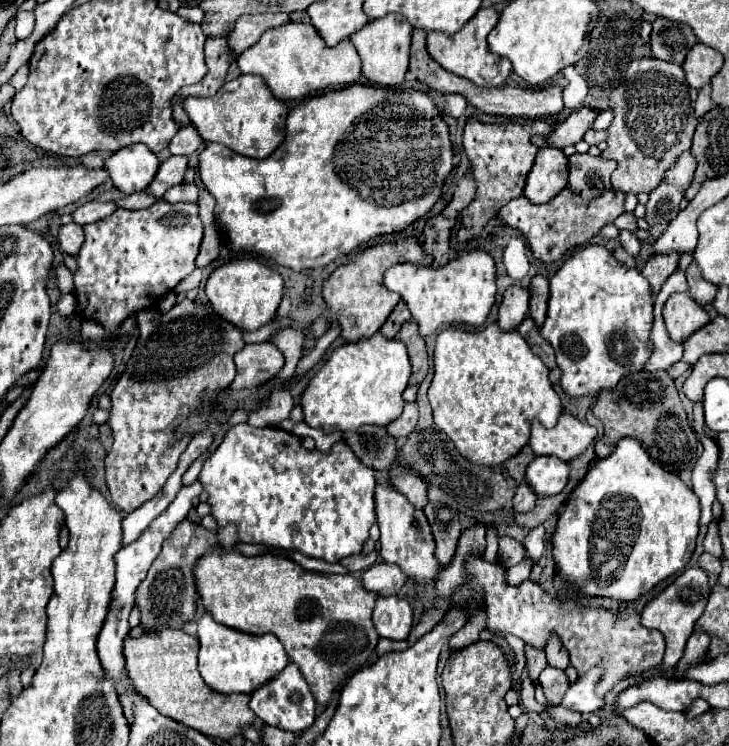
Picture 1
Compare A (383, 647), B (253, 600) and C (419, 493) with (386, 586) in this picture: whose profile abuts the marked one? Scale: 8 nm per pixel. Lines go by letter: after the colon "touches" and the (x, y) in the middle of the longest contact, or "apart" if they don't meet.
A: apart
B: touches (366, 588)
C: apart

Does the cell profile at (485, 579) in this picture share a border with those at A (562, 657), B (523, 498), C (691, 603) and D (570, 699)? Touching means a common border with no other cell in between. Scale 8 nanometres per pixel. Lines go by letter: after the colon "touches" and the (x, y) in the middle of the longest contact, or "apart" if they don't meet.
A: touches (561, 642)
B: apart
C: touches (659, 632)
D: touches (600, 678)

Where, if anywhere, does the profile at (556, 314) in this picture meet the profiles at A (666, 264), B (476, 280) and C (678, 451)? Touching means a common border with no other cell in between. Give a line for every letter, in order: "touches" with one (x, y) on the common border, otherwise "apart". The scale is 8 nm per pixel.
A: touches (649, 282)
B: apart
C: touches (619, 381)

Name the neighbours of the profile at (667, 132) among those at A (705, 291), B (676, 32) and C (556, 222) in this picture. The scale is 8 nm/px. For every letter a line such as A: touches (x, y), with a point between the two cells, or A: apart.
A: apart
B: touches (666, 61)
C: touches (619, 190)

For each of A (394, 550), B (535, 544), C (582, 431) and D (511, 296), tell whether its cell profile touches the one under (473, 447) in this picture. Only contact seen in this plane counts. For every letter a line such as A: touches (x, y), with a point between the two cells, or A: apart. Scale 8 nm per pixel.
A: apart
B: apart
C: touches (542, 425)
D: touches (504, 330)

